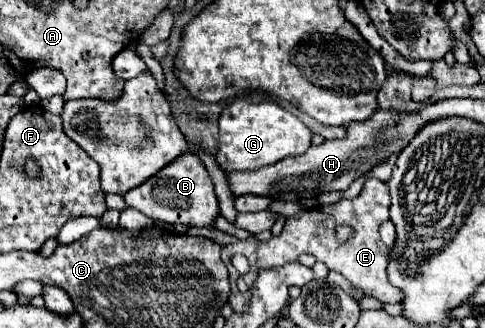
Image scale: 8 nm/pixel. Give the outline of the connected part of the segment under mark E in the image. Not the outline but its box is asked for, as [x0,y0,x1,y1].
[259,177,401,303]

